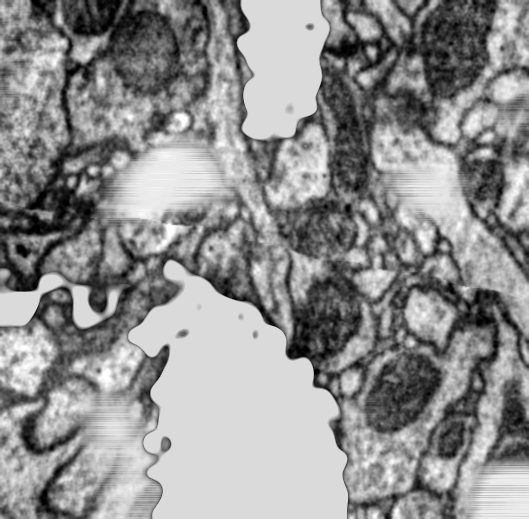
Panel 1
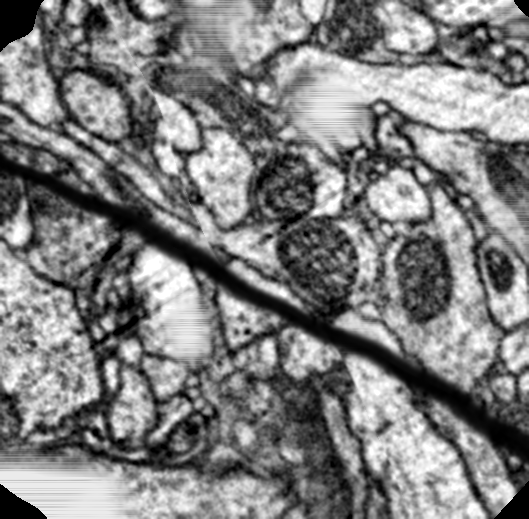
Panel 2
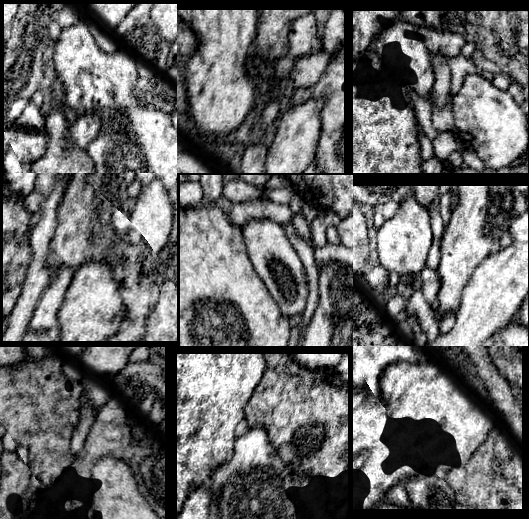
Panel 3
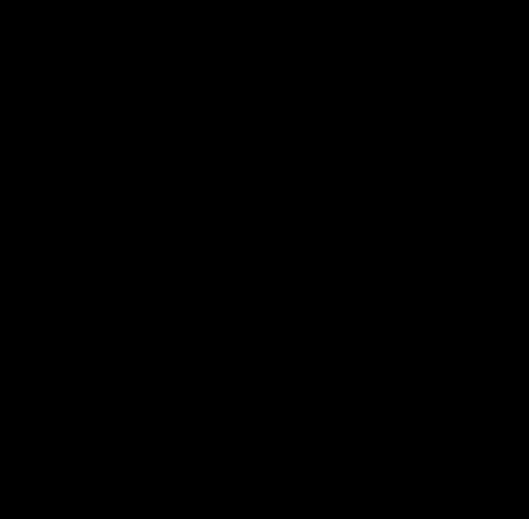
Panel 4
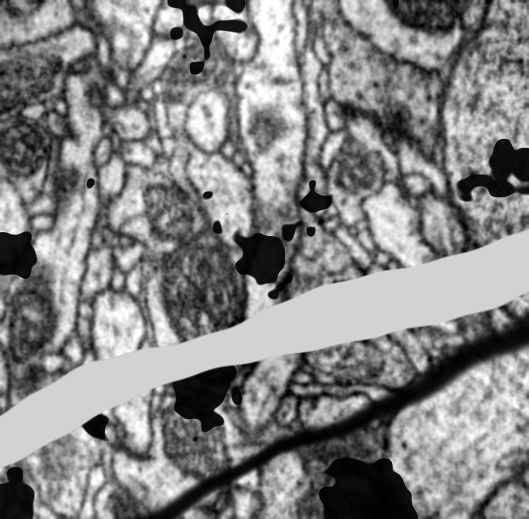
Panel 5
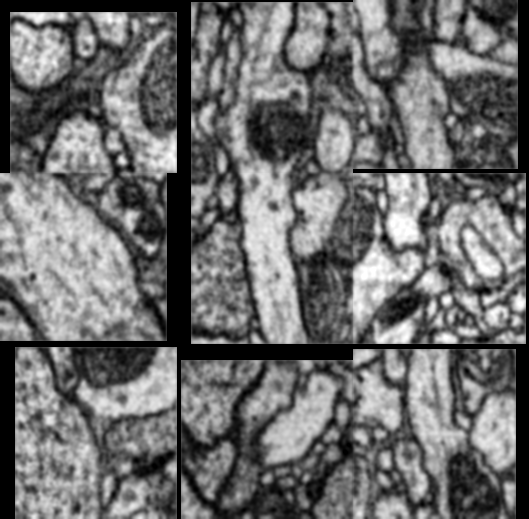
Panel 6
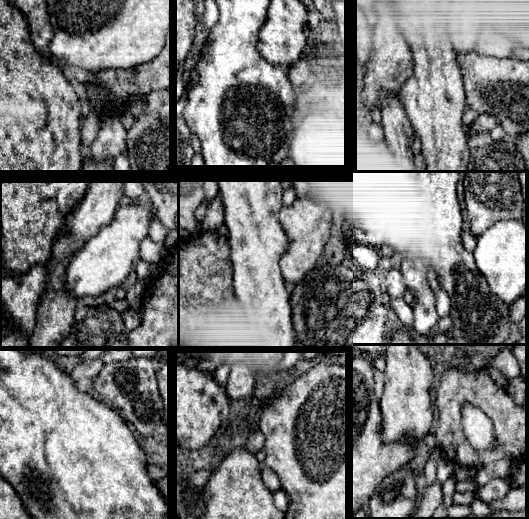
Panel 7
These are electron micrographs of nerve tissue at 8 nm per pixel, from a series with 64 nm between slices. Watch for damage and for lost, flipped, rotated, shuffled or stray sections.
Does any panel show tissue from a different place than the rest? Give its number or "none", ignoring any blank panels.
none

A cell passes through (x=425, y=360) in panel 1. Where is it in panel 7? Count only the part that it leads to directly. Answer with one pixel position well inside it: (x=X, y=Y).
(x=322, y=438)

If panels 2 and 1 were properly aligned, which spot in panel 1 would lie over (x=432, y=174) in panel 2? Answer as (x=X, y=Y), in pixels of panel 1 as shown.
(x=466, y=333)

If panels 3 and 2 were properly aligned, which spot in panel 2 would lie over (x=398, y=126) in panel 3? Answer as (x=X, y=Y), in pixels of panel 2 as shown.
(x=83, y=358)

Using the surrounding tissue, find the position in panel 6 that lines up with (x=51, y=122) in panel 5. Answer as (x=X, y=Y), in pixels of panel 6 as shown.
(x=456, y=141)

